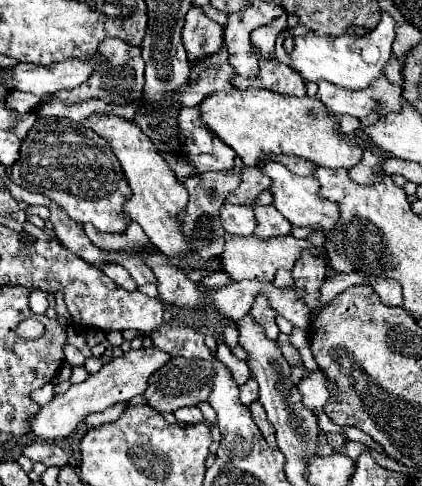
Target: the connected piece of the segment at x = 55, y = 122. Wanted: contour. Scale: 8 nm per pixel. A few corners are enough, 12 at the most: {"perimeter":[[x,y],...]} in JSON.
{"perimeter":[[37,119],[11,169],[77,223],[125,233],[131,187],[111,147]]}

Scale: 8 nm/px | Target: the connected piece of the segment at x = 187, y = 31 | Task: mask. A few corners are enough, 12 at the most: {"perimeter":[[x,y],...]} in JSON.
{"perimeter":[[193,5],[185,17],[183,45],[189,63],[215,55],[223,27]]}

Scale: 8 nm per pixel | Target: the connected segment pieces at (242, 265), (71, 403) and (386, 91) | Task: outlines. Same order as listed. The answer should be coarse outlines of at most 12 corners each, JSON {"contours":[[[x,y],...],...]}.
{"contours":[[[225,235],[223,269],[233,281],[273,281],[301,251],[293,235]],[[127,351],[31,419],[37,439],[67,437],[89,415],[143,395],[171,361]],[[383,75],[363,91],[319,81],[317,97],[337,115],[363,119],[401,111],[401,87]]]}

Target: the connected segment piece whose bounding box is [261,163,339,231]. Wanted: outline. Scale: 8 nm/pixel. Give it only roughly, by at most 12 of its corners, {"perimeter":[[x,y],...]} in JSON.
{"perimeter":[[265,163],[273,205],[299,227],[329,231],[339,205],[319,195],[313,175]]}

